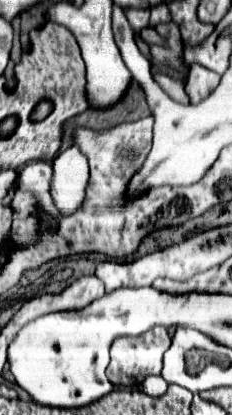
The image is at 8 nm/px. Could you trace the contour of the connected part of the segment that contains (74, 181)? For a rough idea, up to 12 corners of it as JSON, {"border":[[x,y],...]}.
{"border":[[77,145],[53,161],[51,195],[57,209],[75,213],[89,181]]}

